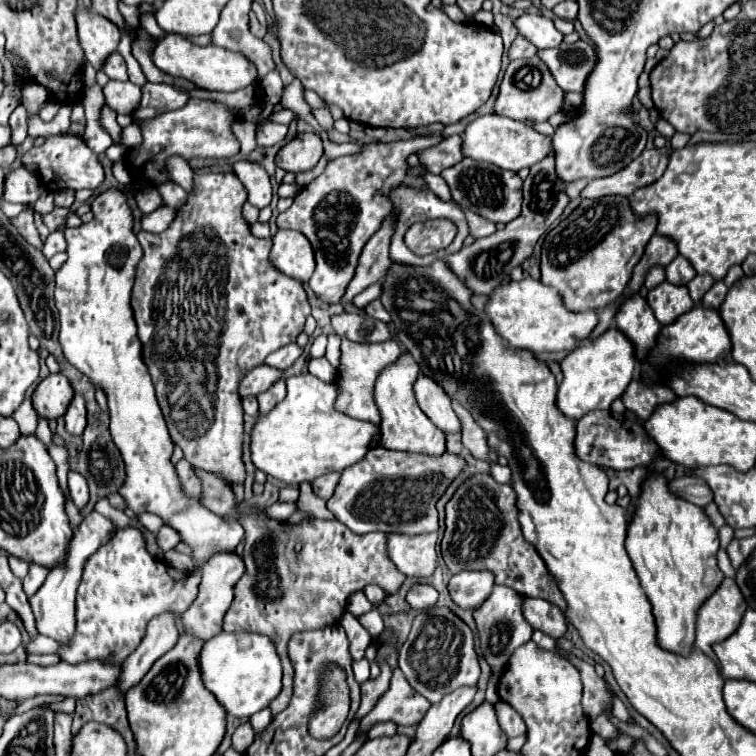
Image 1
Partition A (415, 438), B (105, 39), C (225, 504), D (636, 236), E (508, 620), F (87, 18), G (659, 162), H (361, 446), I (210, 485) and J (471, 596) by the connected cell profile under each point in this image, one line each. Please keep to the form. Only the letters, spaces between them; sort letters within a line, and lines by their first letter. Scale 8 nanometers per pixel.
A
B F
C I
D
E
G
H
J

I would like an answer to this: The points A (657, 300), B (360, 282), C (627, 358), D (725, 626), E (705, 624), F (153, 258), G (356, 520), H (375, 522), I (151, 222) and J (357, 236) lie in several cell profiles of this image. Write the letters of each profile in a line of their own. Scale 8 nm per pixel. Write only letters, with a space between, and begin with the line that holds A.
A
B
C
D E
F
G H
I
J

